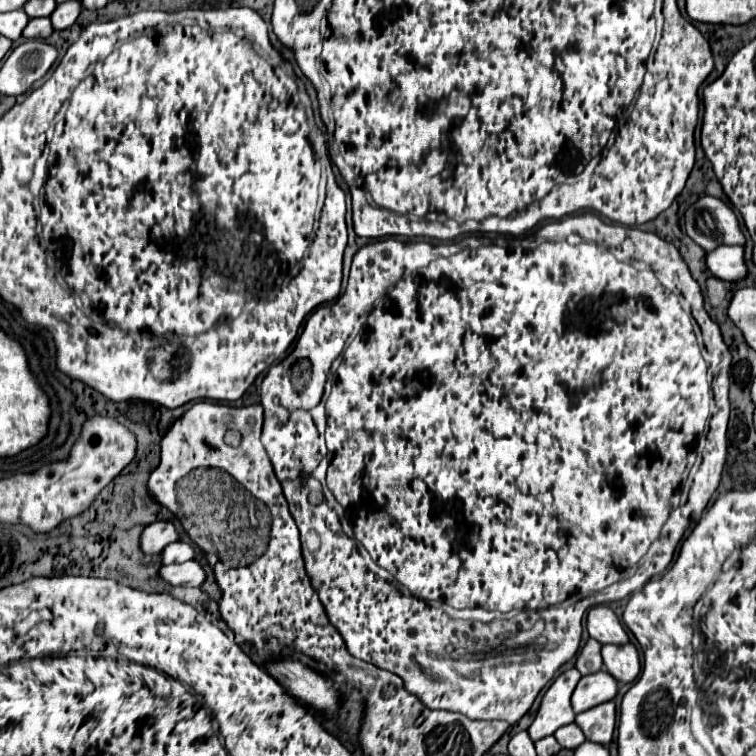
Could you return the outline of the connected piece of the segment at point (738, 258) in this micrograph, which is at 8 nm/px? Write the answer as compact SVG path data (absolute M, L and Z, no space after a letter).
M721 245L713 251L707 251L705 265L711 271L711 275L731 283L741 281L747 273L741 245Z

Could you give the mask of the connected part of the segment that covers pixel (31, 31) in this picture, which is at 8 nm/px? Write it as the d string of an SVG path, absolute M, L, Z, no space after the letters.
M47 17L45 19L31 19L27 23L27 27L23 29L23 37L27 37L27 39L47 39L51 33L53 33L53 27Z

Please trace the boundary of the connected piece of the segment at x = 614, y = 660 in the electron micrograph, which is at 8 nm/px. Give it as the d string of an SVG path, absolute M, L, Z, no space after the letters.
M603 645L601 649L603 665L605 669L619 681L619 683L631 683L639 671L639 655L635 645Z

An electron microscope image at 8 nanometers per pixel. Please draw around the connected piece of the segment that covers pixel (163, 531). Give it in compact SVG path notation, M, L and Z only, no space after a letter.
M157 521L153 525L147 525L141 531L139 547L145 555L159 555L165 545L169 545L177 539L179 539L179 533L177 533L177 527L173 521Z

